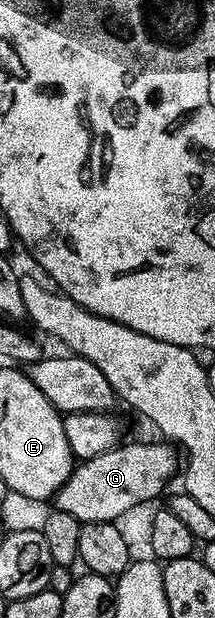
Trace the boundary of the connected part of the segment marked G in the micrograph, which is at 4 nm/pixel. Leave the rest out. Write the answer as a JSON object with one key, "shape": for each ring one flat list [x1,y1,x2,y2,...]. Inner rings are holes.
{"shape":[[126,442,118,443,117,447,107,450,106,452,101,452,95,458,90,460,82,460,80,463,74,467,73,471,69,473,68,478,57,488,55,493,55,504,56,511,62,512,63,514,71,514,71,518,80,520,82,524,90,524,91,522,117,522,120,521,120,516,124,512,129,512,132,508,137,508,140,504,145,504,149,499,152,498,156,492,161,492,165,488,165,483,172,478,173,475,178,475,179,472,179,452,174,445,168,442,160,442,161,444,125,444]]}

